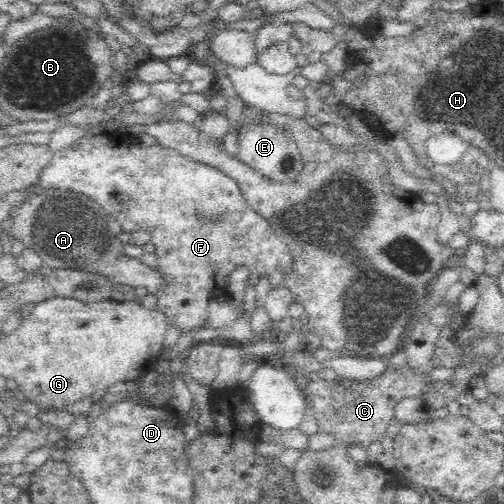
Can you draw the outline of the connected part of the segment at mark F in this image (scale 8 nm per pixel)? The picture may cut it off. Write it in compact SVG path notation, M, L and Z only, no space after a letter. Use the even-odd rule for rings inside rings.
M127 127L121 128L120 133L106 132L104 134L98 134L98 136L94 136L94 134L92 134L92 136L82 136L82 138L74 142L72 146L56 151L48 161L47 166L42 169L40 185L42 185L42 189L62 189L87 196L99 204L99 207L102 208L106 216L111 216L111 218L116 219L116 222L121 226L123 232L144 231L150 235L150 250L158 257L154 266L155 272L160 273L160 275L162 275L162 281L164 281L164 284L154 292L154 295L156 295L158 299L156 307L166 317L168 327L172 328L172 326L174 326L174 328L178 328L181 336L195 328L201 328L205 325L210 302L220 297L226 299L229 278L232 277L234 270L238 266L244 265L250 270L247 283L254 284L255 287L259 284L260 278L262 278L264 274L271 275L273 272L282 272L282 274L286 275L295 270L295 261L294 257L290 254L289 246L282 240L282 237L279 237L278 234L274 232L274 229L269 225L269 221L248 206L244 194L242 194L242 189L236 180L234 180L234 177L226 175L226 173L212 167L212 165L202 164L200 161L192 160L190 157L184 156L182 153L176 151L176 149L158 144L146 148L146 146L140 144L139 135L131 134Z

